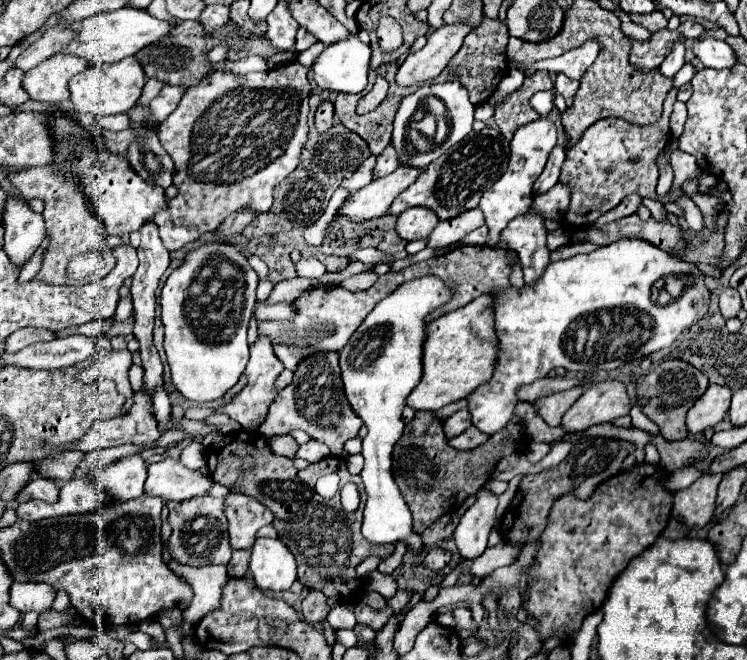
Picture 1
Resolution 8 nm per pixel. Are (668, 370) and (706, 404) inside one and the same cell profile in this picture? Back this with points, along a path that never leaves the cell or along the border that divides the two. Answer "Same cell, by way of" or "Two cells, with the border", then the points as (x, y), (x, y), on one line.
Two cells, with the border (690, 432), (686, 424), (687, 413), (697, 402), (697, 399), (709, 388), (710, 384)

